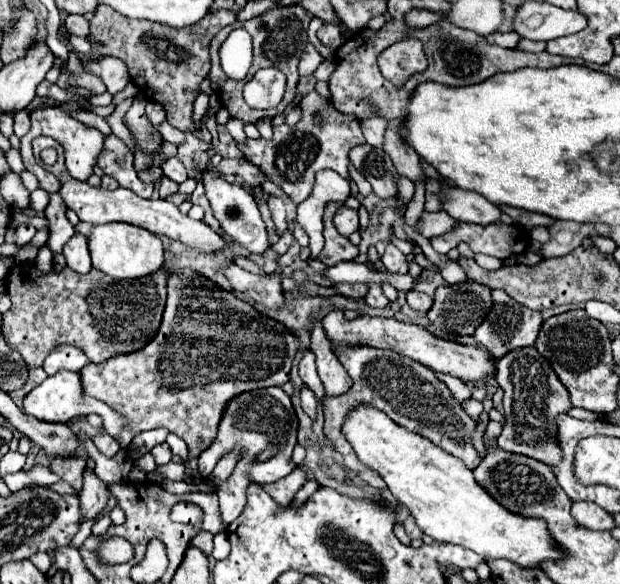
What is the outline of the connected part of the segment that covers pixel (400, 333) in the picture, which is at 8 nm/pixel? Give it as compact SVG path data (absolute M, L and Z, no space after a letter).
M332 310L322 320L324 330L328 334L330 342L344 342L344 344L370 344L374 348L388 348L394 352L400 352L428 368L434 368L436 372L450 372L452 376L458 376L464 382L478 382L486 380L494 374L494 360L486 350L480 350L476 346L462 346L452 340L438 338L424 330L422 326L398 322L394 318L358 318L358 320L346 320L344 310Z

